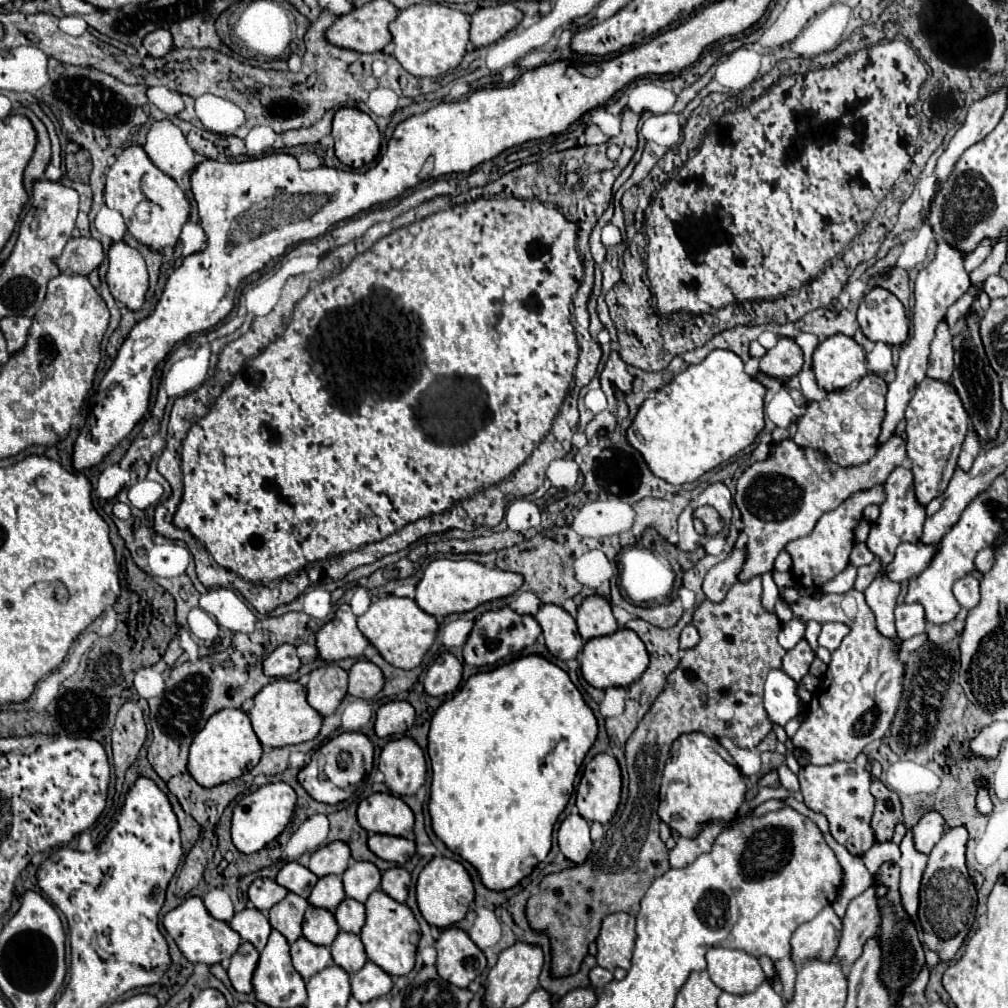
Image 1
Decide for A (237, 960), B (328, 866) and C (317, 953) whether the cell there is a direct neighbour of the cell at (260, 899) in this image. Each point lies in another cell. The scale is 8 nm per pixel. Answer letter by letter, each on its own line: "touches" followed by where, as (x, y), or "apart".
A: apart
B: apart
C: apart

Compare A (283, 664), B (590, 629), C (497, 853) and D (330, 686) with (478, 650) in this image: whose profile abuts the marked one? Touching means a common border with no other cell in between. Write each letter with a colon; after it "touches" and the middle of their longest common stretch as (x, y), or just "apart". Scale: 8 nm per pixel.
A: apart
B: apart
C: touches (508, 658)
D: apart

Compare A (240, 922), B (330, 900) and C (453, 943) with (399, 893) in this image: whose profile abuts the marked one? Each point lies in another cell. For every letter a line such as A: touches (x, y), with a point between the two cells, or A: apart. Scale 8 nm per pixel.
A: apart
B: apart
C: apart

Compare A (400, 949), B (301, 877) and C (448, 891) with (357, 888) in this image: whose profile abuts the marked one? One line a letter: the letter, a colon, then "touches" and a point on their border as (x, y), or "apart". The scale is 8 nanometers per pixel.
A: touches (370, 894)
B: apart
C: apart

